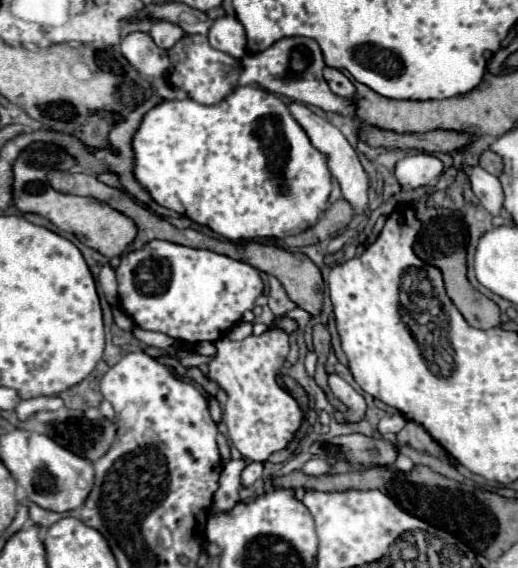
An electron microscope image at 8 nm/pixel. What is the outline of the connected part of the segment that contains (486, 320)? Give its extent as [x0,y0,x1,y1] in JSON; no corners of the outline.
[415,207,501,329]

